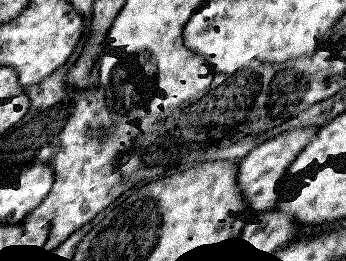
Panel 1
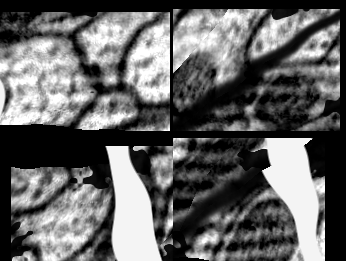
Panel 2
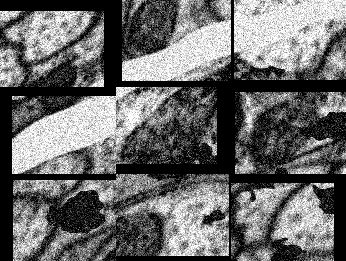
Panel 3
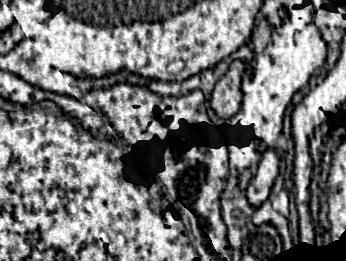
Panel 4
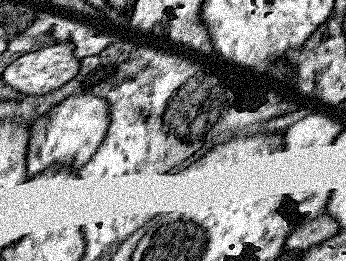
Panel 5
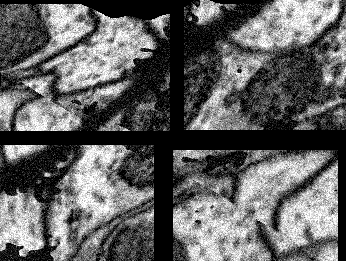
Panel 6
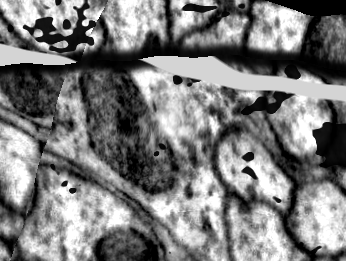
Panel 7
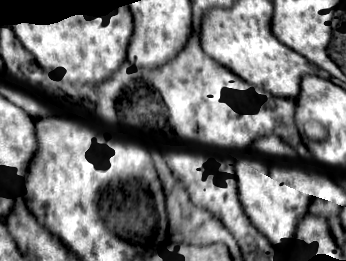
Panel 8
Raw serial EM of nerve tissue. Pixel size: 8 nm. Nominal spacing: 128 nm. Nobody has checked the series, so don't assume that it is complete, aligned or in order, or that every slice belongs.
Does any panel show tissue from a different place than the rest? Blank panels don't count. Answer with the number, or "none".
4

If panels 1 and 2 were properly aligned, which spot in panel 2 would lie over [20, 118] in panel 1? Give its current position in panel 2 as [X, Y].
[179, 160]

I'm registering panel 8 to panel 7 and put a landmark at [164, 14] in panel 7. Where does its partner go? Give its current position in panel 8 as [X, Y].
[191, 1]

